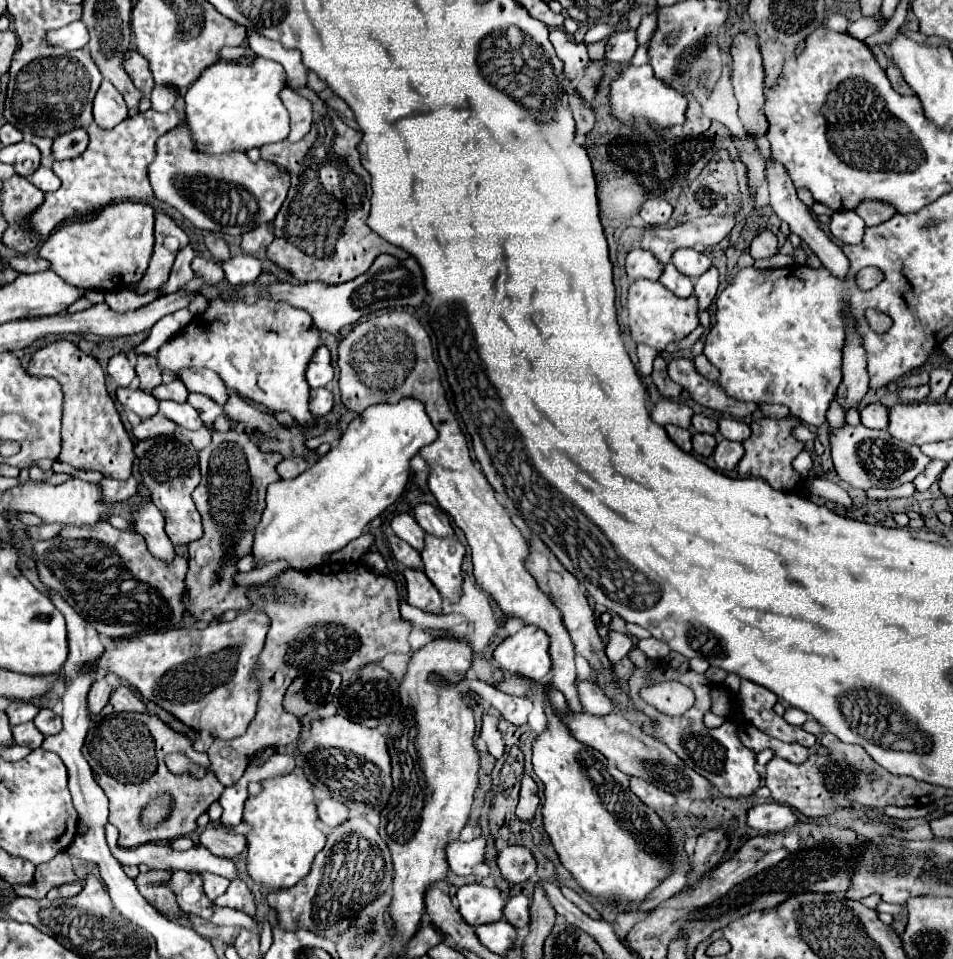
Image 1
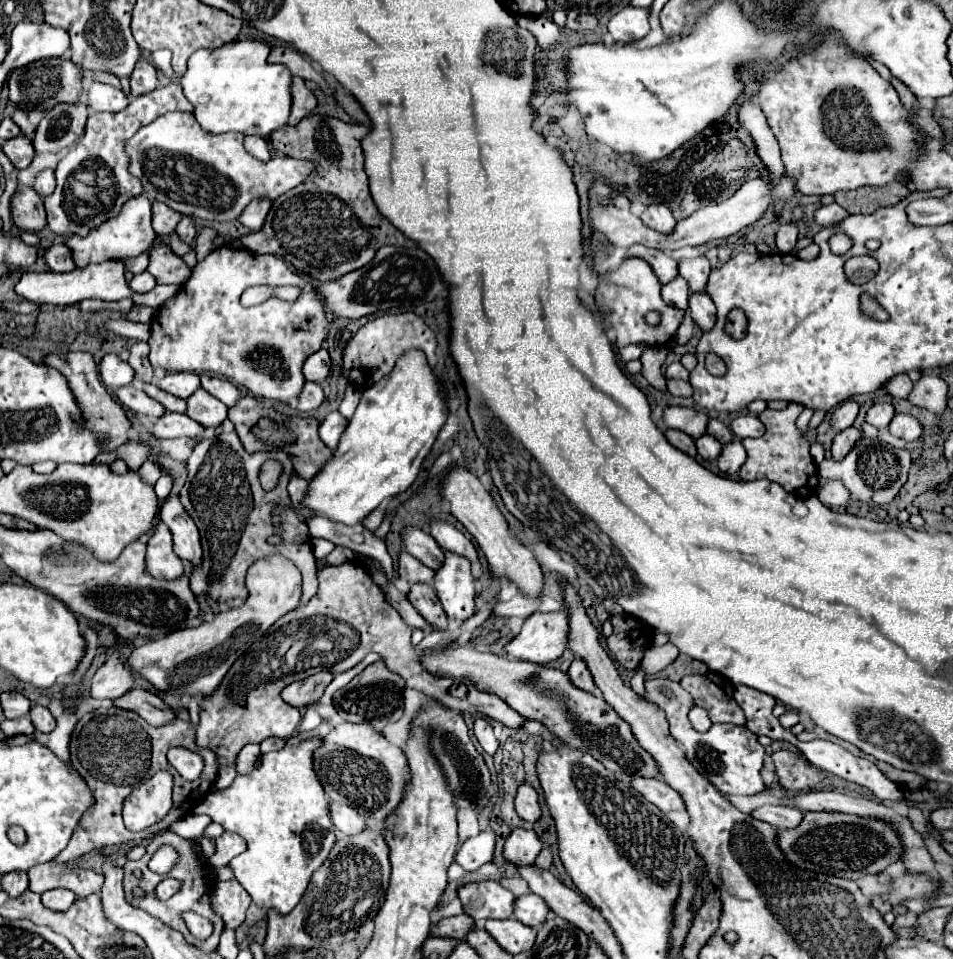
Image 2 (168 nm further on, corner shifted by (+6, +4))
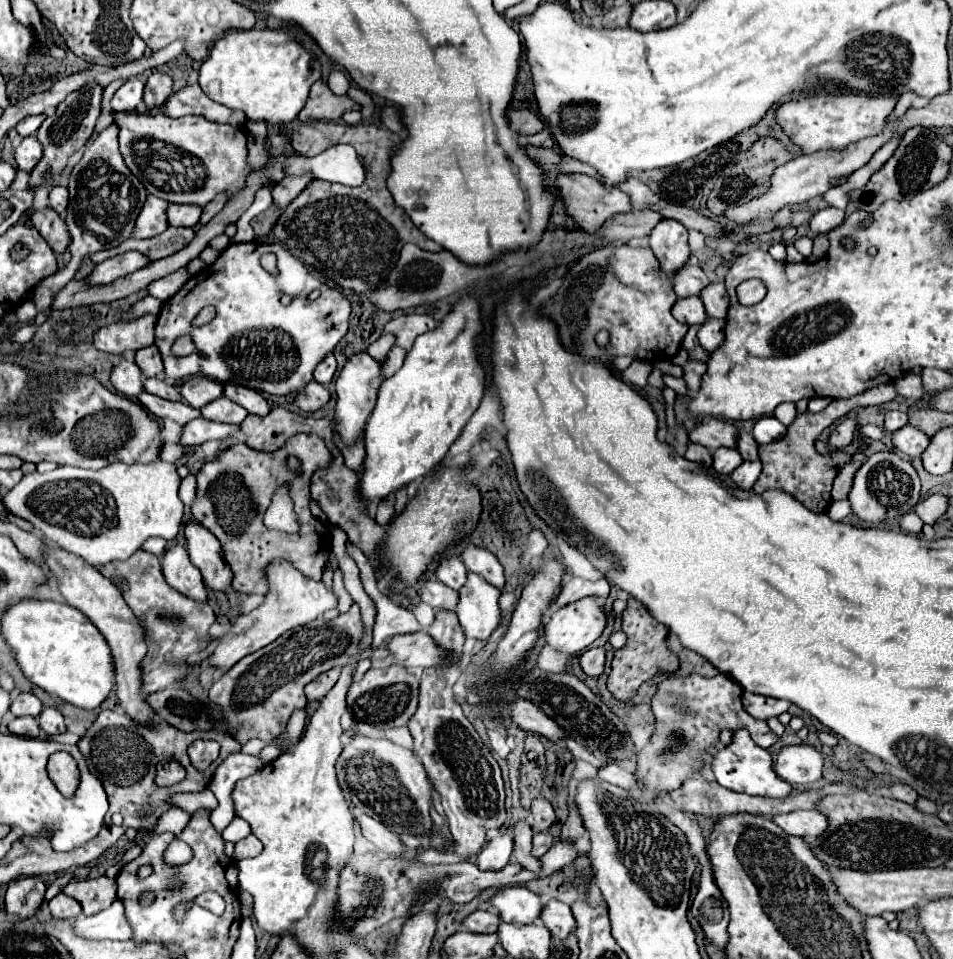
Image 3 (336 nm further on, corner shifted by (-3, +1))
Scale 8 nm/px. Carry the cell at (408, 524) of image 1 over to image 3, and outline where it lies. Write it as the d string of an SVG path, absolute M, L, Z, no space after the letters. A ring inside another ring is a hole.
M444 554L442 560L438 562L438 570L436 570L436 578L446 584L448 588L452 590L460 590L466 582L466 566L462 564L462 560L458 556L450 556L450 554Z

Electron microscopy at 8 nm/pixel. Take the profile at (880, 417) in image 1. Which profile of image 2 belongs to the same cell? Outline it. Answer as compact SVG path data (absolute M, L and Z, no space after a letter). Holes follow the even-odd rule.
M873 403L865 415L865 421L877 429L881 427L887 427L891 423L895 415L895 409L891 403Z

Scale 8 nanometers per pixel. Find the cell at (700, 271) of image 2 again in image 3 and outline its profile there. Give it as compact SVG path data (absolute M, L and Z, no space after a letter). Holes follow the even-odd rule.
M714 282L708 286L706 292L700 294L702 302L704 302L704 310L710 318L720 318L724 320L728 314L728 294L722 282Z

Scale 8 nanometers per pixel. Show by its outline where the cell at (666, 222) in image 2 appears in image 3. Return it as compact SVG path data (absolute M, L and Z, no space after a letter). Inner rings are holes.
M662 220L650 234L650 248L660 264L660 272L672 278L688 264L688 230L676 220Z

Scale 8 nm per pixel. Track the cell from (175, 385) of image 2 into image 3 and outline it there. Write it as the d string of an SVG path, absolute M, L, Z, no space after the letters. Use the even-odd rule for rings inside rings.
M194 376L194 378L188 378L184 384L182 384L182 396L186 398L186 402L194 408L202 408L206 404L210 404L212 400L220 398L224 394L224 384L220 382L214 382L214 380L208 380L206 376Z

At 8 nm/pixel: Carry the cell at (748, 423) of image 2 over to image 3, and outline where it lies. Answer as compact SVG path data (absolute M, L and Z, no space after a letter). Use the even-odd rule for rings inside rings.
M766 416L754 424L752 434L758 444L770 444L786 434L786 426L780 420L776 420L774 416Z

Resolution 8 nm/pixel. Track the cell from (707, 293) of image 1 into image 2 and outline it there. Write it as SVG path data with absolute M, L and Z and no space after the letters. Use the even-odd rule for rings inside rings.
M697 291L691 293L689 297L689 313L693 317L693 321L703 329L709 331L715 323L715 305L709 299L709 295L705 291Z

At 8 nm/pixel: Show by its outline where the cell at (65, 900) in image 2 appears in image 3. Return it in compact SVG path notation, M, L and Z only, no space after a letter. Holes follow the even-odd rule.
M62 892L48 902L48 908L50 908L50 914L60 920L74 920L82 912L80 904Z

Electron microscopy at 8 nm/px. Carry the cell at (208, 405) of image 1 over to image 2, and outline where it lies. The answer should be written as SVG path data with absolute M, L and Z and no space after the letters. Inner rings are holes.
M197 389L187 399L187 415L201 425L221 425L227 417L227 407L203 389Z

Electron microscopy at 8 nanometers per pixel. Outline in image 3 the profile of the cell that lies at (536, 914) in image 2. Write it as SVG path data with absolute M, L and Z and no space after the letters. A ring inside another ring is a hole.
M550 900L544 910L542 910L542 918L544 926L552 932L552 936L556 938L566 938L568 934L572 934L576 930L576 920L572 916L572 910L568 904L560 902L560 900Z

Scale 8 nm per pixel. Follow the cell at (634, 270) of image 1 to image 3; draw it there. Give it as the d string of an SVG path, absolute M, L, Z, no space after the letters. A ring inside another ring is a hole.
M686 266L678 278L674 278L674 292L678 298L700 296L700 292L710 284L708 276L700 266Z

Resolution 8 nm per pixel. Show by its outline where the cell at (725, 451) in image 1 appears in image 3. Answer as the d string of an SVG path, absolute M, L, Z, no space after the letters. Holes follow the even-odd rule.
M742 462L742 466L738 466L738 470L734 470L734 474L730 474L730 478L734 480L734 484L740 490L752 490L760 472L762 472L760 462Z

